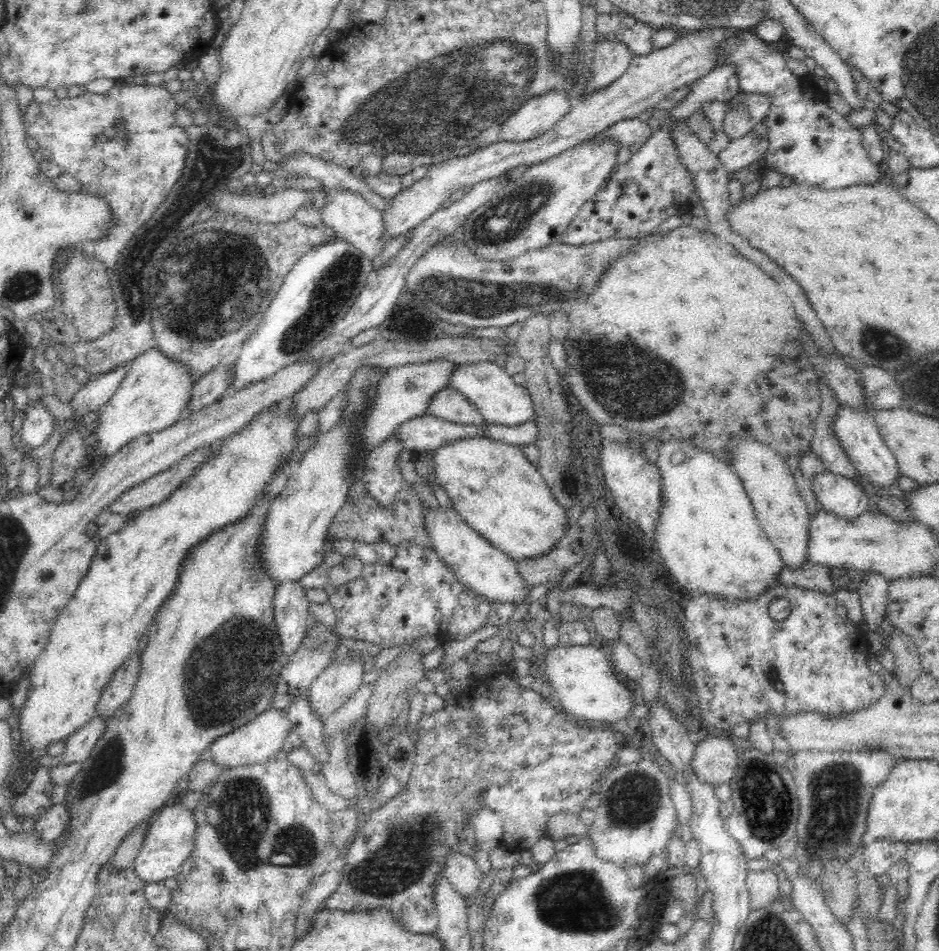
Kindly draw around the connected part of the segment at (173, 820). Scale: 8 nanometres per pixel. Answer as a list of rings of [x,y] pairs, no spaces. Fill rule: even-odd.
[[[172,800],[154,814],[148,827],[144,843],[133,862],[132,867],[136,875],[147,883],[160,882],[164,878],[176,876],[180,872],[180,864],[190,856],[194,849],[196,822],[193,811],[186,810],[177,800]]]

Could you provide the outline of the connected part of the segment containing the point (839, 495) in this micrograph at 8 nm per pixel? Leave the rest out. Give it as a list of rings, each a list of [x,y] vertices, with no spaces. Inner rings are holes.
[[[826,469],[811,481],[812,491],[824,511],[846,520],[858,518],[868,511],[868,496],[858,481]]]

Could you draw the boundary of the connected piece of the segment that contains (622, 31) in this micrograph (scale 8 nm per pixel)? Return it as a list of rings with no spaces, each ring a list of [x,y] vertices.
[[[637,22],[635,26],[631,28],[618,27],[614,32],[610,34],[602,35],[602,37],[596,37],[596,44],[602,41],[622,41],[630,52],[634,55],[644,56],[649,52],[652,52],[652,45],[650,45],[650,38],[652,38],[653,28],[650,28],[644,23]]]

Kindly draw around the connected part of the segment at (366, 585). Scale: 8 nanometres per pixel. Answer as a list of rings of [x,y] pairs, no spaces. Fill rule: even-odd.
[[[409,540],[396,545],[396,556],[392,562],[365,564],[362,574],[337,587],[335,592],[330,594],[328,602],[337,616],[335,628],[338,634],[347,639],[380,644],[383,649],[408,643],[427,634],[437,637],[442,646],[445,642],[470,636],[482,627],[498,626],[512,621],[512,614],[516,608],[513,602],[490,602],[485,596],[476,594],[455,578],[434,549],[424,548]]]

